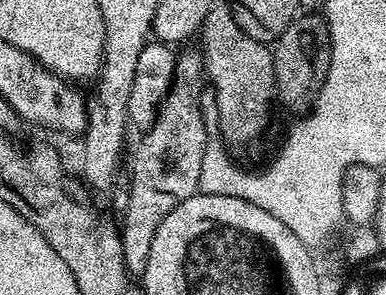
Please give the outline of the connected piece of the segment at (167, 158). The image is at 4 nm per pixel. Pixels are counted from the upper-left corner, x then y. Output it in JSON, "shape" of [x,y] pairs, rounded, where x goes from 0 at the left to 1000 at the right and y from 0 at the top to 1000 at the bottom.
{"shape":[[[469,173],[456,190],[451,275],[404,366],[399,424],[370,451],[350,512],[350,556],[339,566],[334,614],[339,678],[332,715],[313,729],[319,868],[329,919],[345,939],[365,939],[376,925],[386,844],[396,844],[396,803],[417,749],[427,749],[427,736],[448,722],[469,681],[516,647],[521,546],[531,532],[541,434],[521,376],[526,302],[536,295],[528,190],[505,173]]]}

